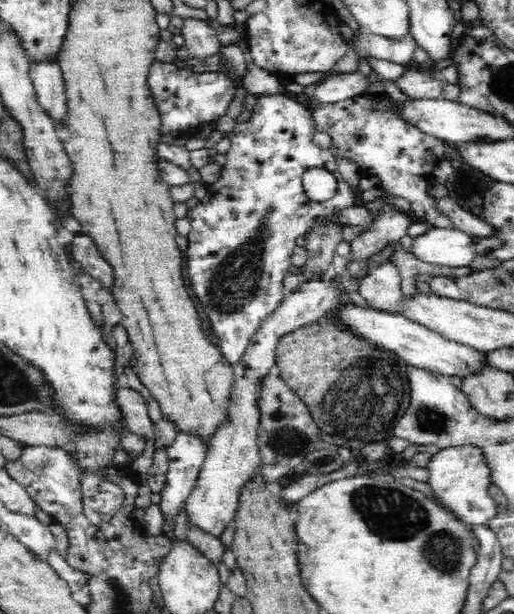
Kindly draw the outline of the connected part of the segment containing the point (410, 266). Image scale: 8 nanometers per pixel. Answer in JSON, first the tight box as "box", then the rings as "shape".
{"box":[389,241,471,296],"shape":[[[393,241],[392,255],[389,261],[399,269],[402,276],[401,290],[405,296],[415,296],[416,290],[415,275],[431,275],[434,276],[450,276],[452,278],[461,277],[470,273],[471,268],[468,267],[442,267],[434,266],[433,263],[426,263],[424,260],[418,259],[412,252],[408,252],[402,248],[398,241]]]}

